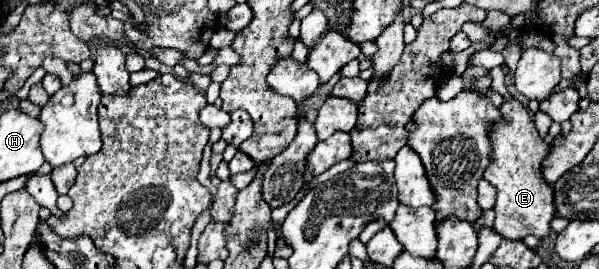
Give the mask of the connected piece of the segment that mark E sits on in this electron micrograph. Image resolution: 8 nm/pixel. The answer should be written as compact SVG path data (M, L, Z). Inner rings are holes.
M504 101L500 111L504 119L508 119L508 123L498 123L494 127L492 163L484 173L484 179L488 179L498 189L494 205L494 231L500 233L504 239L524 239L526 235L546 237L550 233L550 221L556 215L554 189L546 183L540 169L546 153L550 151L550 145L540 139L534 121L528 115L528 109L520 101Z

